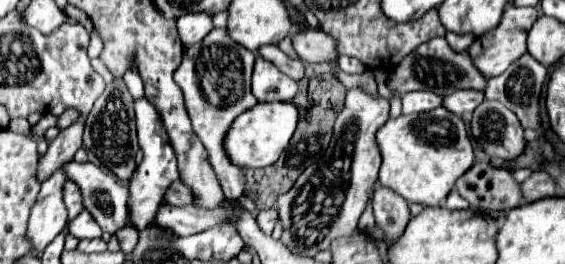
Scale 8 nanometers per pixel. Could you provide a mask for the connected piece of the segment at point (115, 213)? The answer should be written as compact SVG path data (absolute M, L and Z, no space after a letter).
M71 161L71 163L65 165L65 169L67 169L69 179L75 181L81 187L83 199L85 199L85 209L95 217L95 221L101 225L103 231L115 235L123 227L133 227L133 223L129 219L129 211L127 211L127 199L129 199L129 187L127 187L127 183L125 185L119 183L115 179L115 175L105 173L103 169L95 167L93 163L81 165L81 163Z

